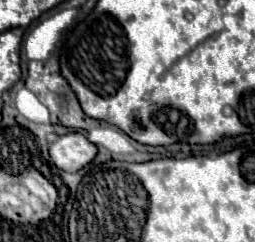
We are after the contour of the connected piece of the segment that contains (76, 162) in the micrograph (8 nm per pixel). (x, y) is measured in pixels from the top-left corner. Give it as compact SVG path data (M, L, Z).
M69 132L59 136L49 148L51 160L65 172L77 172L97 156L97 146L91 144L81 132Z

